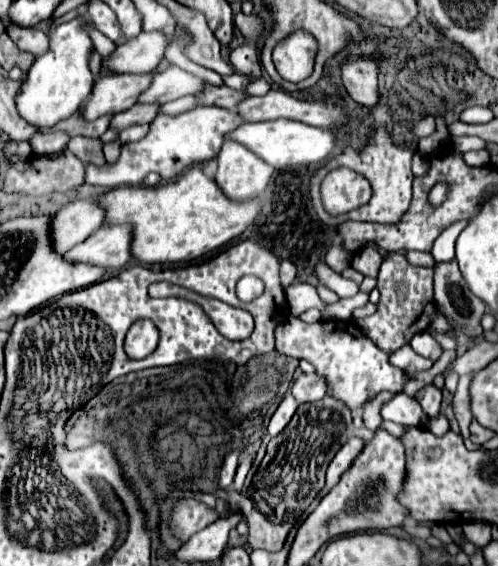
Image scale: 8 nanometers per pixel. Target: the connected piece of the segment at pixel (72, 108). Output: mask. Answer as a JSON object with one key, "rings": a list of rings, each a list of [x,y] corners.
{"rings":[[[75,18],[67,24],[61,24],[51,36],[51,48],[41,58],[35,58],[29,68],[27,80],[17,94],[17,112],[35,128],[53,128],[57,122],[69,118],[79,110],[93,90],[93,74],[89,70],[89,54],[93,42],[87,30],[81,26],[81,20]]]}

